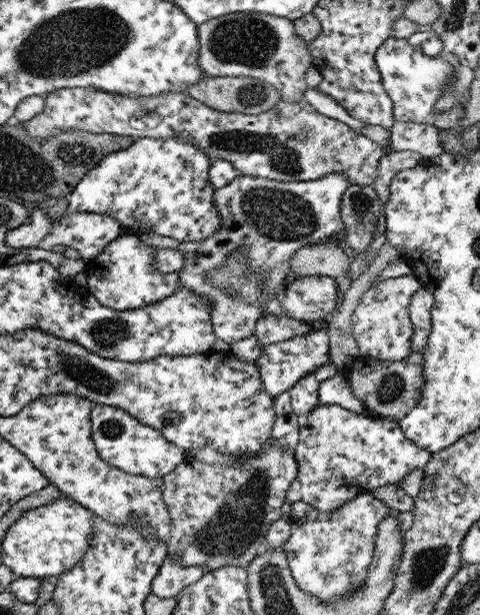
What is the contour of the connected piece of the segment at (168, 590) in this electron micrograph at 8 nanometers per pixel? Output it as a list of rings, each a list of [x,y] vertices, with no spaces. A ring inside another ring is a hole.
[[[169,551],[161,564],[160,572],[154,577],[150,593],[161,599],[169,599],[188,585],[194,584],[205,574],[205,568],[198,565],[182,566],[176,555]]]

